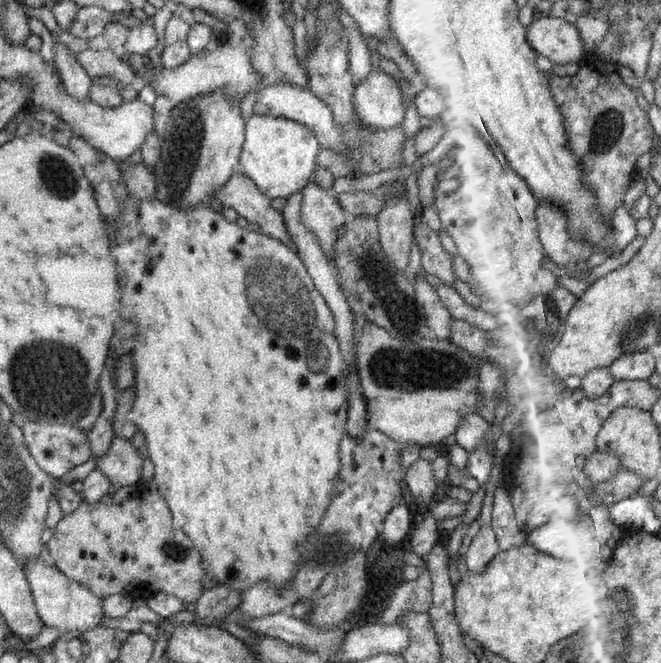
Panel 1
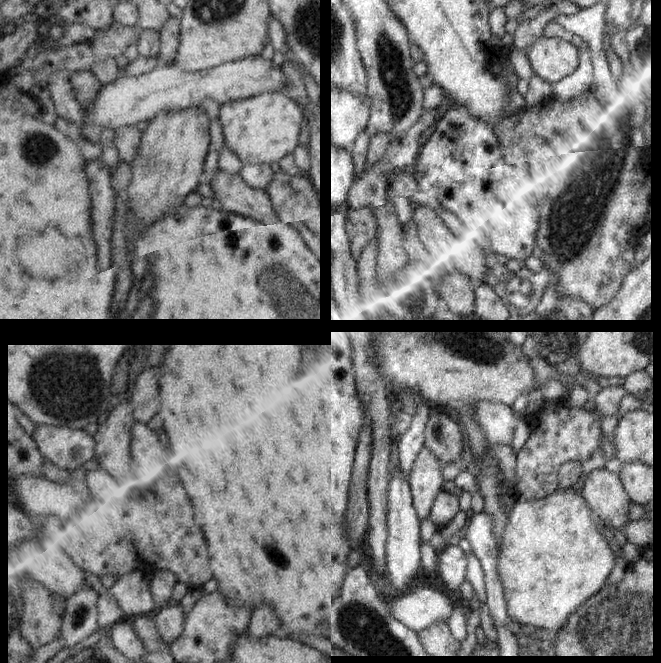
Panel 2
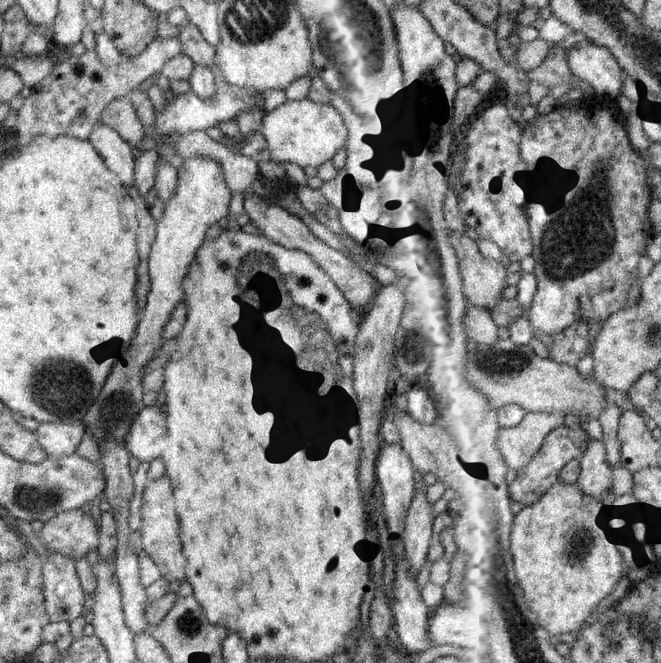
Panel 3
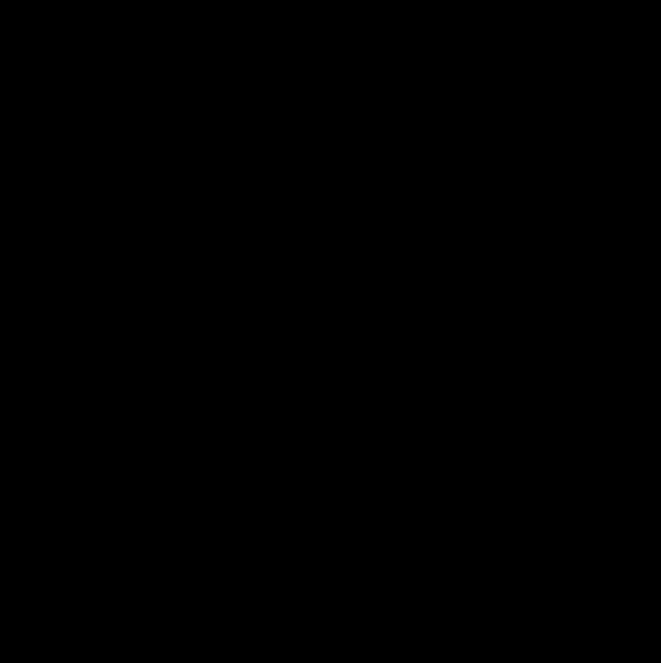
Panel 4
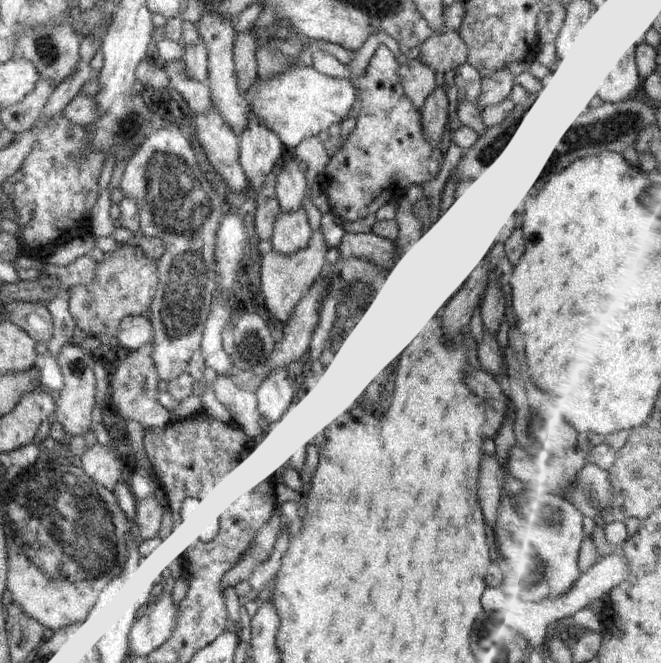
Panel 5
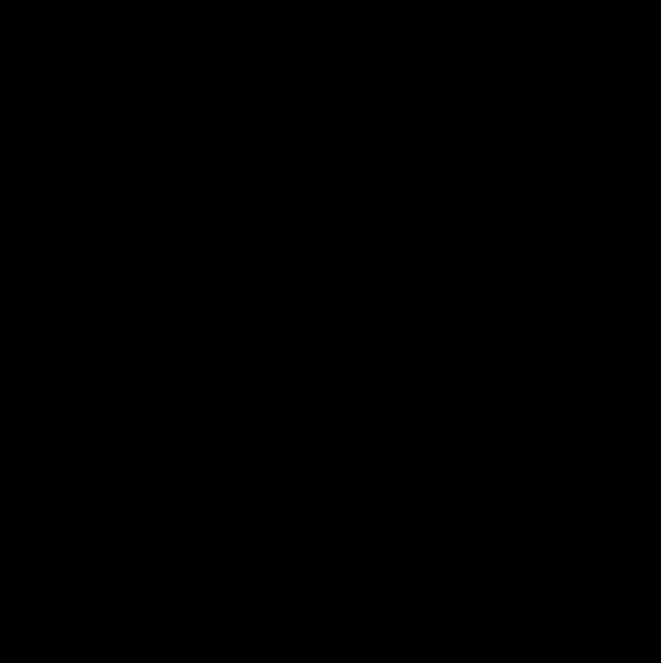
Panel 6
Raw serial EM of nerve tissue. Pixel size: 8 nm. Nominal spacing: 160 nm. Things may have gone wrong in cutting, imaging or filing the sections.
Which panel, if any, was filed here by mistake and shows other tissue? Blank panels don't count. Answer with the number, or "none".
none

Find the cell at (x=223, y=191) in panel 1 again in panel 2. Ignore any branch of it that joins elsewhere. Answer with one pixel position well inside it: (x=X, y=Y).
(x=236, y=197)

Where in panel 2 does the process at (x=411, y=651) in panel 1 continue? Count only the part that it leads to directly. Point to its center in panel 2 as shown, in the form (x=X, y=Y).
(x=437, y=640)

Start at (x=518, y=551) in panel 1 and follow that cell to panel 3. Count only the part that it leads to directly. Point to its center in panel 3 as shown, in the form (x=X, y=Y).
(x=566, y=560)

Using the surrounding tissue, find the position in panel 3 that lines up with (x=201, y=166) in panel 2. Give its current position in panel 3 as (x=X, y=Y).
(x=228, y=180)

